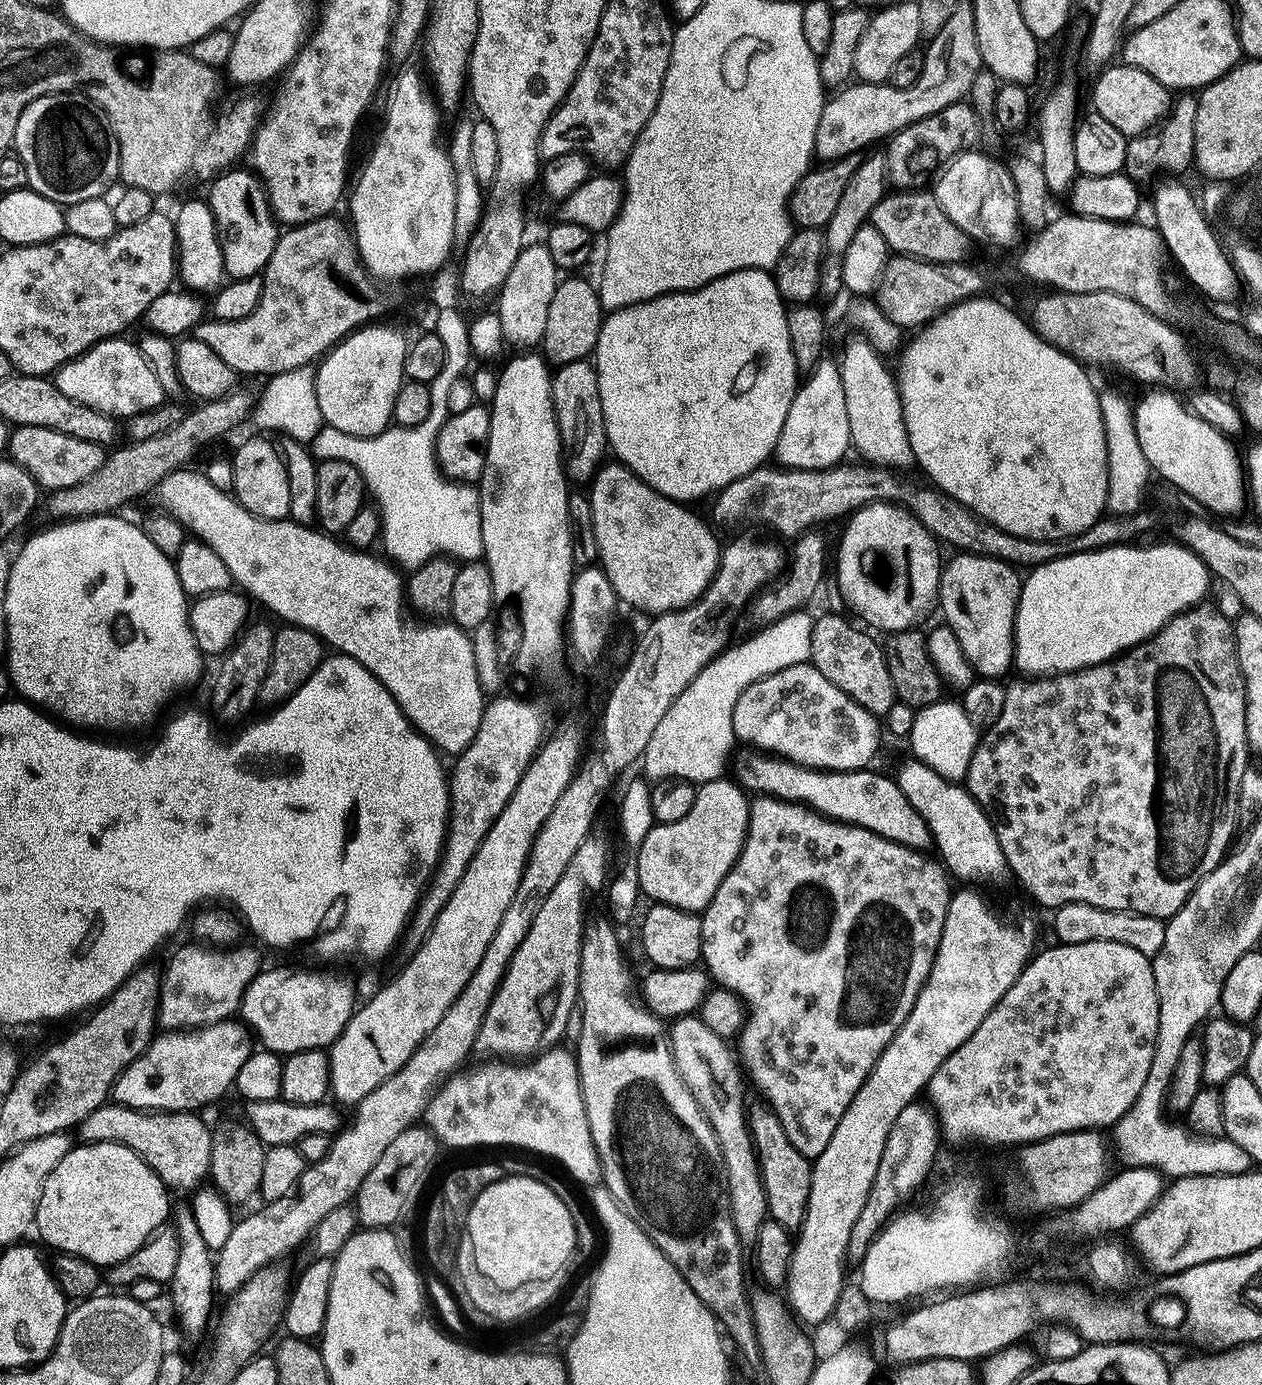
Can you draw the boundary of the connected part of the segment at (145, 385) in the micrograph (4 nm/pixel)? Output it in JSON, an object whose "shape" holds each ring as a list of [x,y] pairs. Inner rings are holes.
{"shape":[[[113,338],[95,344],[84,356],[55,373],[54,382],[66,398],[74,398],[74,402],[82,402],[113,418],[137,416],[160,408],[166,402],[158,374],[154,374],[139,347],[133,341],[131,344],[128,338]]]}

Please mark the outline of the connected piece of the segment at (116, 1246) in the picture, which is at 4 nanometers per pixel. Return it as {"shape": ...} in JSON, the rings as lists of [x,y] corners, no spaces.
{"shape":[[[89,1144],[73,1147],[72,1152],[64,1158],[57,1169],[50,1174],[48,1181],[42,1189],[40,1205],[37,1208],[37,1218],[35,1223],[35,1231],[40,1231],[40,1236],[52,1248],[57,1248],[57,1253],[66,1256],[81,1256],[84,1260],[98,1265],[102,1270],[111,1269],[113,1266],[126,1262],[134,1254],[138,1254],[138,1250],[142,1250],[142,1246],[146,1246],[149,1240],[165,1227],[164,1224],[169,1223],[170,1210],[168,1214],[168,1196],[169,1189],[165,1188],[164,1183],[158,1178],[158,1174],[154,1174],[154,1170],[150,1170],[150,1166],[138,1154],[134,1154],[134,1150],[130,1150],[121,1144]]]}

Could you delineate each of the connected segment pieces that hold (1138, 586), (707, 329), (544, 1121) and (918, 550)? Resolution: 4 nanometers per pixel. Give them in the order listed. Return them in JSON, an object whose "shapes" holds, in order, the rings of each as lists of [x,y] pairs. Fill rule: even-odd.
{"shapes":[[[[1169,542],[1169,544],[1156,544],[1151,546],[1119,546],[1098,549],[1097,552],[1078,553],[1076,556],[1062,557],[1051,561],[1035,569],[1032,576],[1023,581],[1020,590],[1020,605],[1016,615],[1016,659],[1014,661],[1015,671],[1025,672],[1028,678],[1047,678],[1059,676],[1069,672],[1081,672],[1084,668],[1093,668],[1099,664],[1107,664],[1126,652],[1131,652],[1138,645],[1154,639],[1167,624],[1171,624],[1174,618],[1178,618],[1183,612],[1189,612],[1192,608],[1201,607],[1208,596],[1208,587],[1214,583],[1214,577],[1208,571],[1204,559],[1196,555],[1190,548],[1182,544]]],[[[758,268],[723,276],[696,292],[675,292],[672,296],[663,296],[645,304],[630,306],[621,312],[611,313],[600,331],[594,363],[602,394],[606,434],[614,456],[616,452],[615,459],[658,494],[681,502],[692,502],[688,500],[700,500],[703,496],[719,494],[732,483],[765,467],[775,457],[776,447],[782,438],[782,426],[786,426],[790,406],[802,384],[802,373],[794,358],[794,346],[790,344],[788,314],[789,309],[780,296],[775,275],[771,271]]],[[[557,1046],[533,1059],[531,1062],[525,1063],[523,1066],[517,1066],[512,1062],[484,1062],[481,1068],[476,1068],[473,1072],[468,1072],[465,1076],[456,1074],[451,1077],[433,1095],[428,1102],[428,1110],[426,1113],[426,1126],[432,1131],[437,1140],[445,1149],[448,1148],[525,1148],[528,1152],[537,1152],[540,1156],[549,1156],[552,1160],[557,1160],[574,1179],[580,1184],[592,1184],[596,1186],[601,1183],[602,1173],[600,1171],[600,1155],[596,1153],[594,1146],[594,1138],[590,1134],[590,1122],[588,1121],[588,1111],[586,1110],[586,1102],[582,1094],[582,1086],[580,1085],[580,1067],[576,1064],[576,1057],[571,1051],[568,1052],[564,1046]]],[[[877,502],[871,503],[868,507],[861,508],[847,521],[848,529],[844,532],[844,537],[840,540],[840,592],[848,599],[848,604],[865,620],[863,623],[869,629],[881,628],[884,634],[891,634],[893,632],[911,632],[920,624],[928,615],[931,614],[932,608],[937,607],[940,599],[940,578],[942,575],[942,560],[940,564],[940,552],[938,541],[924,528],[922,522],[914,517],[912,512],[898,503]]]]}

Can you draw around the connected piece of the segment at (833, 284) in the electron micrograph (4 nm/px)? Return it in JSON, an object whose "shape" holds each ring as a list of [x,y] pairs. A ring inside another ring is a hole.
{"shape":[[[872,156],[861,163],[860,169],[850,178],[846,186],[846,194],[842,194],[842,202],[838,202],[838,210],[834,210],[834,218],[830,218],[828,227],[823,229],[827,255],[824,258],[824,267],[821,270],[819,295],[836,296],[845,291],[844,287],[844,255],[850,250],[850,242],[854,242],[854,234],[862,230],[871,221],[874,210],[889,195],[890,181],[888,178],[888,157]]]}

